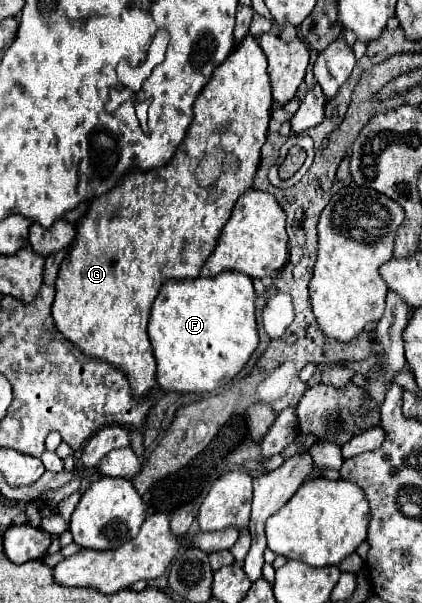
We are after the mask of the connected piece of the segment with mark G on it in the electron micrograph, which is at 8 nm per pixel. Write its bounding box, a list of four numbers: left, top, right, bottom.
[53,34,271,400]

